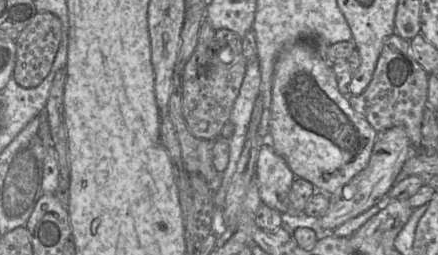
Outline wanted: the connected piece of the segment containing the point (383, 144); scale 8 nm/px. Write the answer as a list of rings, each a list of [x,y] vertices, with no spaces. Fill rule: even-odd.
[[[394,126],[378,132],[367,167],[348,183],[350,188],[354,188],[353,197],[345,199],[342,190],[329,194],[329,207],[326,213],[318,220],[315,220],[313,227],[306,228],[313,228],[317,232],[318,239],[318,234],[331,233],[347,220],[362,214],[372,206],[382,205],[386,200],[389,190],[400,178],[400,172],[405,161],[414,151],[416,149],[412,147],[402,126]]]

